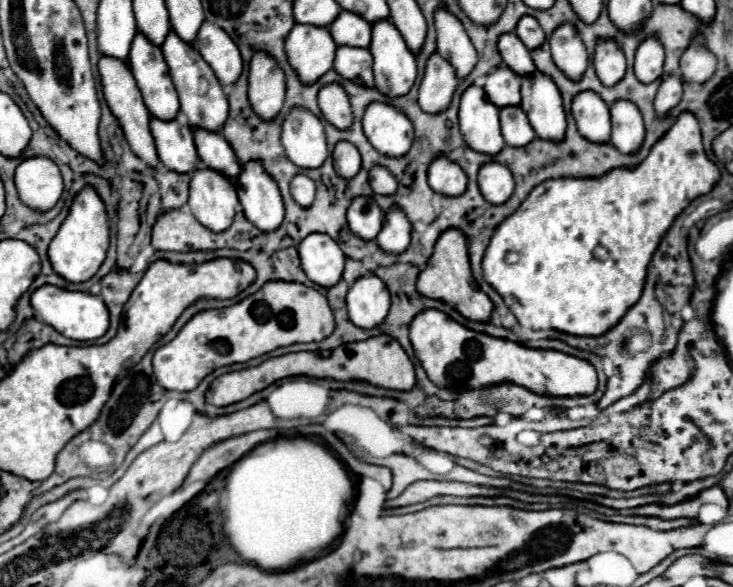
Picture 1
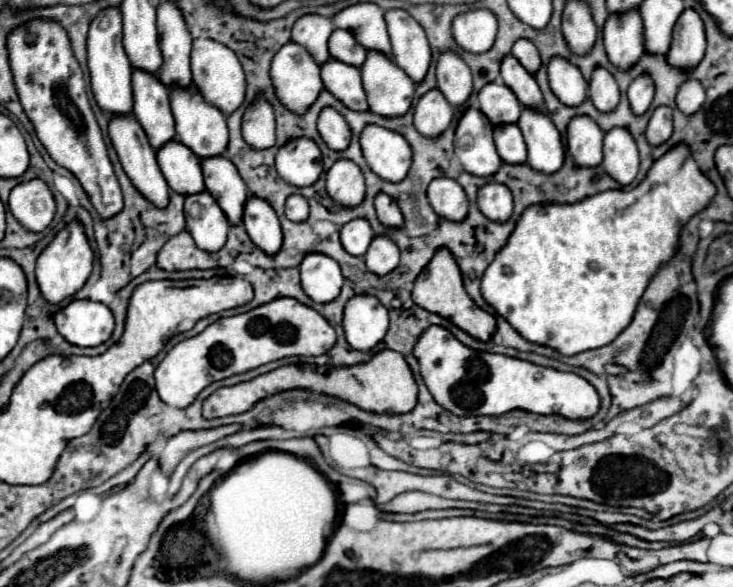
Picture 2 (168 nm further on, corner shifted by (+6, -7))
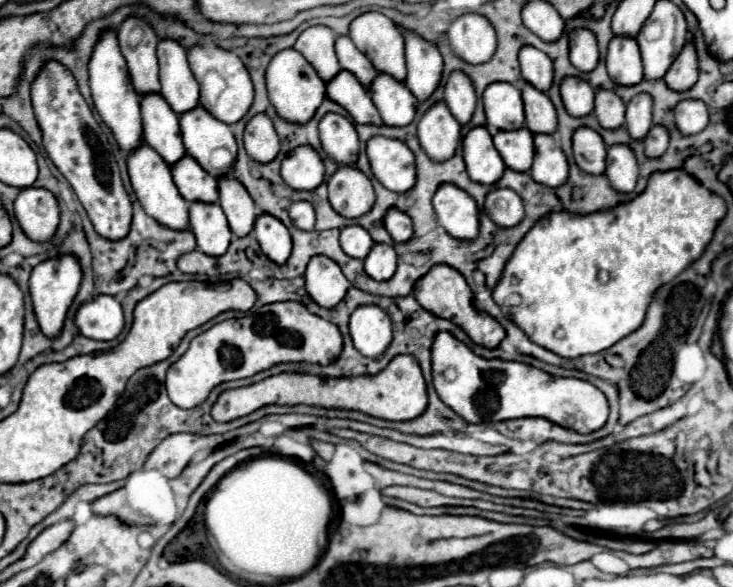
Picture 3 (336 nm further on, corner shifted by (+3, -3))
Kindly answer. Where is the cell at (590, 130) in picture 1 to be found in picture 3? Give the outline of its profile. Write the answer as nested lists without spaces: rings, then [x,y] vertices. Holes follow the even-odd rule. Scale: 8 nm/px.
[[[581,126],[573,132],[573,154],[575,162],[583,172],[601,174],[605,172],[605,142],[589,126]]]

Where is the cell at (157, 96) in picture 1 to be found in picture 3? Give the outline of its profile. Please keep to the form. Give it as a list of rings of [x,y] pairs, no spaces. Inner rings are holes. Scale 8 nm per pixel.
[[[149,92],[141,98],[141,118],[145,142],[167,164],[173,164],[181,156],[185,156],[185,146],[179,130],[179,116],[169,108],[167,100],[161,94]]]

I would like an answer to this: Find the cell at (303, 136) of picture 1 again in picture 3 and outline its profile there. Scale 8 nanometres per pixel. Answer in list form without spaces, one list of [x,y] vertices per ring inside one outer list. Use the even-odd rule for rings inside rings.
[[[311,146],[295,148],[281,162],[281,176],[293,190],[313,190],[323,182],[323,160]]]

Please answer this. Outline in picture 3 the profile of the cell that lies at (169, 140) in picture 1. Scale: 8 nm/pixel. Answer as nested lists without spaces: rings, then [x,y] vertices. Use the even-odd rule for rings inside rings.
[[[189,154],[171,164],[171,174],[177,190],[187,202],[217,200],[217,180],[209,172],[205,172]]]

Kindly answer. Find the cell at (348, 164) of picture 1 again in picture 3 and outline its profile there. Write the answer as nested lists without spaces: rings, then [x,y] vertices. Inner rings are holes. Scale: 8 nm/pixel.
[[[339,166],[327,186],[333,210],[345,218],[363,216],[375,202],[369,178],[355,166]]]

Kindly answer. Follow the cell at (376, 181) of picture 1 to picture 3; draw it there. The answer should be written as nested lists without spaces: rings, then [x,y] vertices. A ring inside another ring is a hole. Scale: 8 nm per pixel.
[[[389,208],[387,210],[387,214],[385,214],[385,228],[387,228],[387,232],[391,234],[391,238],[395,242],[405,242],[405,240],[409,240],[413,236],[413,222],[411,222],[411,218],[405,212],[397,210],[397,208]]]

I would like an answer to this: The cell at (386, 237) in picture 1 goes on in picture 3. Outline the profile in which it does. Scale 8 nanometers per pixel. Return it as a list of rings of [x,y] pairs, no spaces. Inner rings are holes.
[[[375,244],[365,258],[365,272],[375,280],[389,280],[397,270],[397,254],[389,244]]]

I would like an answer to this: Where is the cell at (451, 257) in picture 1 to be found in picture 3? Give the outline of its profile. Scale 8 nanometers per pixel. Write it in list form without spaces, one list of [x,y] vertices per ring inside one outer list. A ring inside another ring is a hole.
[[[447,264],[433,266],[421,280],[417,280],[417,284],[413,288],[413,296],[425,310],[433,312],[435,316],[453,320],[457,326],[461,326],[475,344],[481,344],[485,348],[495,348],[505,338],[505,330],[501,328],[501,324],[487,312],[481,312],[473,306],[473,292],[471,292],[469,284],[465,282],[465,278]]]

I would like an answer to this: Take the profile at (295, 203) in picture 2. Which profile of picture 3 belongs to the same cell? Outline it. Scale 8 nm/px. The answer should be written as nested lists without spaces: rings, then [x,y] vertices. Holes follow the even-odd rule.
[[[305,200],[293,202],[289,208],[289,216],[291,216],[293,224],[301,230],[313,230],[313,226],[315,226],[315,210]]]

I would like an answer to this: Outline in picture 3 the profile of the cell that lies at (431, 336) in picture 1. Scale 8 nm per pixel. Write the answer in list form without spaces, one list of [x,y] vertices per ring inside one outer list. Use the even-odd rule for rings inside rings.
[[[439,332],[435,336],[431,346],[431,362],[433,386],[437,388],[441,400],[445,400],[445,404],[449,404],[449,408],[453,408],[461,418],[475,424],[541,416],[563,428],[585,434],[599,430],[609,416],[605,394],[591,382],[551,376],[521,362],[481,358],[451,332]]]

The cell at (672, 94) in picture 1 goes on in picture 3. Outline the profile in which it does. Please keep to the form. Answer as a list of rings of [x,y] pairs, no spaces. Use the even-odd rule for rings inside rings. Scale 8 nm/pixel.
[[[653,124],[645,136],[645,154],[649,158],[657,158],[667,150],[669,144],[669,130],[661,124]]]

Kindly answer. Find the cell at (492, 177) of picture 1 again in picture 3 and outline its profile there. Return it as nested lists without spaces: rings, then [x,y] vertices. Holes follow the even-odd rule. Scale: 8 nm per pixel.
[[[495,188],[495,190],[491,190],[487,194],[487,198],[485,198],[483,208],[489,214],[489,218],[495,224],[503,226],[503,228],[511,228],[511,226],[519,224],[521,218],[523,218],[521,198],[511,188]]]

